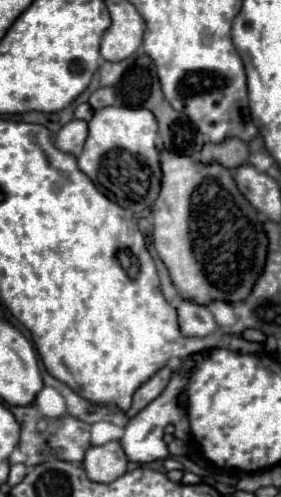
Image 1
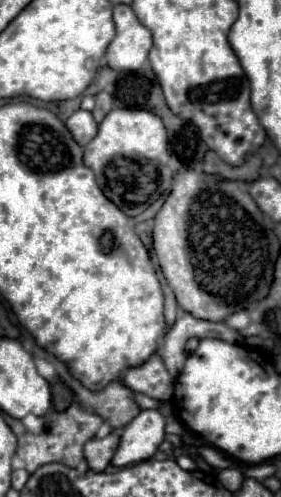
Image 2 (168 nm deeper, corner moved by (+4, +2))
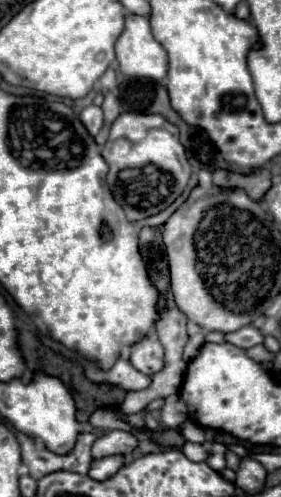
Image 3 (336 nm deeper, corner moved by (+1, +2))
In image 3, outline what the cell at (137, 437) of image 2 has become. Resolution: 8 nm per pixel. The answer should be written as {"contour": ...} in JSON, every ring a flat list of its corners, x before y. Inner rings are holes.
{"contour":[[114,455,114,457,106,457,102,461,96,461,92,465,92,469,88,471,90,477,96,477,98,481,104,481,108,477,112,477,120,467,124,465,124,455]]}

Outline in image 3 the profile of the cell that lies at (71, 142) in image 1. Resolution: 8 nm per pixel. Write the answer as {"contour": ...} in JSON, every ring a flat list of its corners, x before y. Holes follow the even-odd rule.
{"contour":[[86,107,82,113,80,113,80,121,82,125,88,129,88,133,92,137,96,137,96,133,102,129,102,109,100,107]]}

